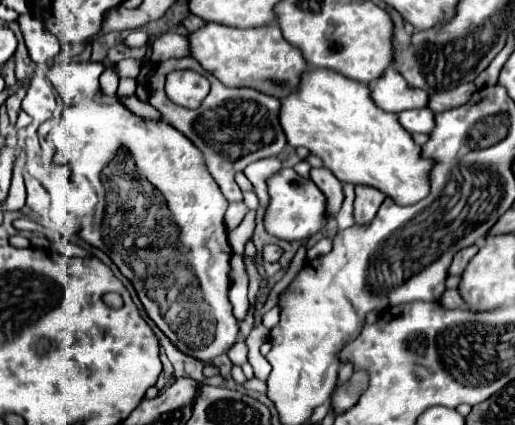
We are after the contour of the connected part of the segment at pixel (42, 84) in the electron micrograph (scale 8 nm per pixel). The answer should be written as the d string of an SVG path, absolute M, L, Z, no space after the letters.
M34 76L30 80L28 94L22 100L22 110L38 122L52 118L52 114L56 110L56 96L54 96L54 88L48 78Z

